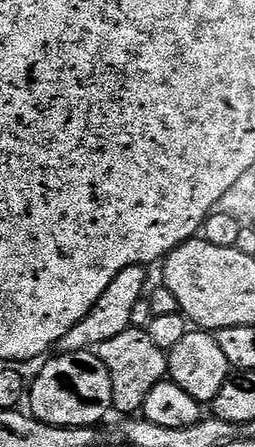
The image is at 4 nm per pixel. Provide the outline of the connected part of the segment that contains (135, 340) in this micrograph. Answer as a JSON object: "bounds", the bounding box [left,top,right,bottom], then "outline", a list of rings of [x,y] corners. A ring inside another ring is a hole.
{"bounds":[96,327,169,414],"outline":[[[129,327],[123,330],[123,334],[111,338],[108,342],[103,342],[96,348],[97,357],[107,366],[107,374],[111,374],[111,394],[113,395],[113,412],[129,412],[125,414],[137,414],[142,411],[147,402],[147,394],[155,390],[155,386],[166,379],[169,371],[169,358],[165,351],[151,339],[151,334],[144,328]]]}

